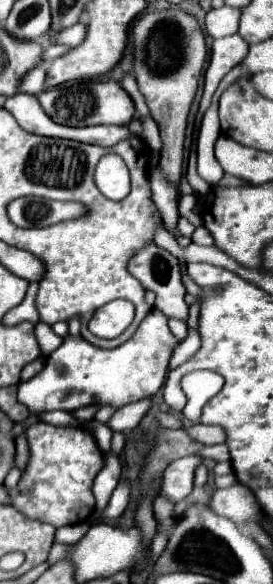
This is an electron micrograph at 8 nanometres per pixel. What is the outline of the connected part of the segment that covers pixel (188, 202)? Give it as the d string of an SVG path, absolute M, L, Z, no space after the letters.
M183 195L181 201L179 201L179 213L181 213L183 217L187 217L193 225L201 225L199 217L193 213L195 203L197 203L197 197L195 197L195 195Z

